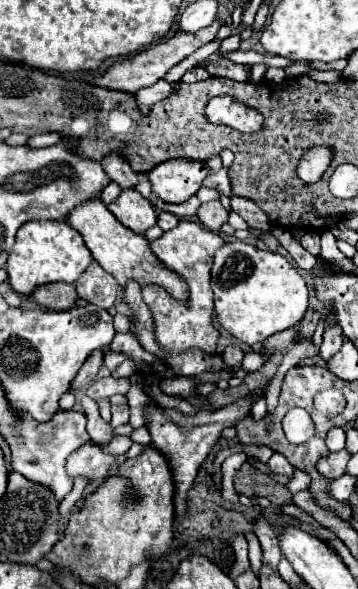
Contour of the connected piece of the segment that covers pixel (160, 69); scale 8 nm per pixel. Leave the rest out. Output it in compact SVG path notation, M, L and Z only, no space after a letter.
M214 21L212 25L208 25L206 29L200 29L200 31L196 31L196 33L182 33L182 31L178 31L178 33L176 33L172 39L168 39L168 41L156 43L156 45L152 45L152 47L136 53L134 57L126 57L126 59L122 59L122 61L116 61L114 65L110 65L110 67L94 81L94 85L104 87L104 89L114 89L114 91L126 91L126 93L136 93L136 91L142 89L142 87L154 85L158 79L162 79L162 77L166 75L166 71L168 71L172 65L180 63L182 59L186 59L186 57L188 57L190 53L194 53L196 49L200 49L200 47L206 45L206 43L210 43L210 41L216 37L218 29L220 29L220 23Z

